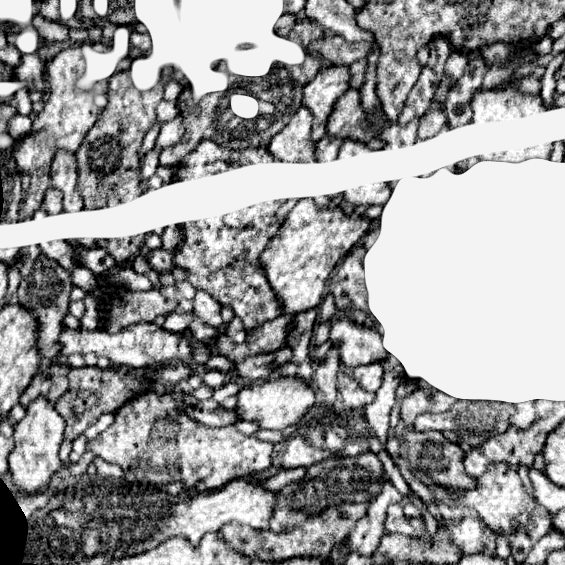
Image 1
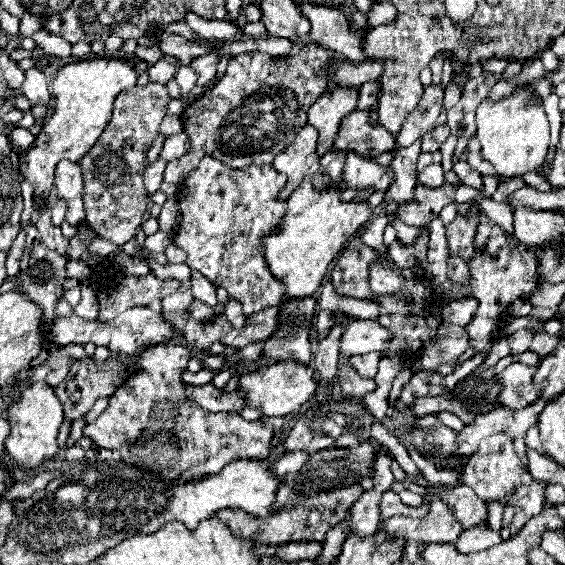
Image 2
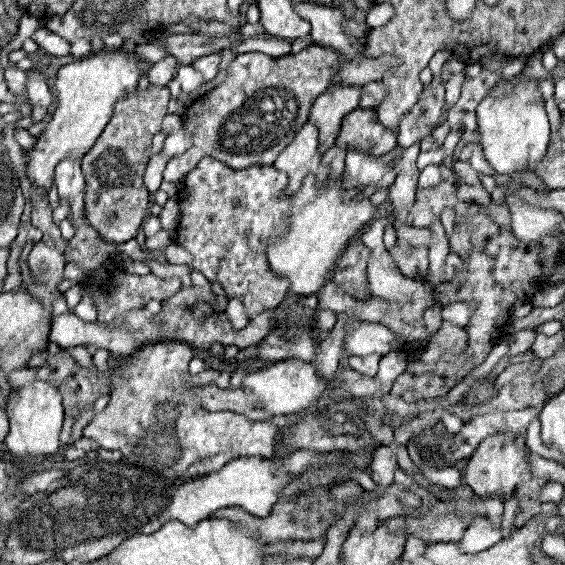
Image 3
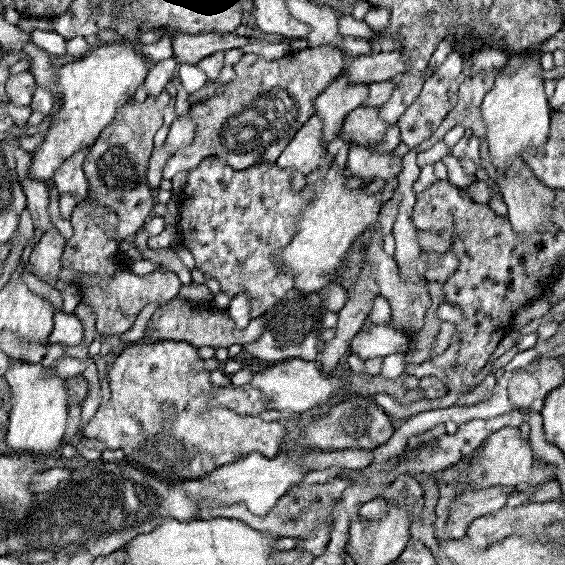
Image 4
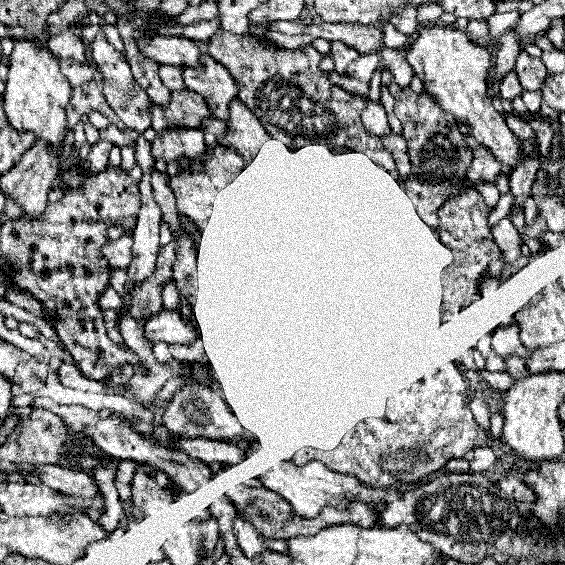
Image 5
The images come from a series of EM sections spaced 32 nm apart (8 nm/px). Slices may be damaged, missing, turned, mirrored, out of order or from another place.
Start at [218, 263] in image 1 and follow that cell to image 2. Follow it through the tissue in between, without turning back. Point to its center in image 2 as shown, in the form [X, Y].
[223, 212]

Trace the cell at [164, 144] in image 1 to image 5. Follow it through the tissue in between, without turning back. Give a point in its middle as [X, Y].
[374, 119]

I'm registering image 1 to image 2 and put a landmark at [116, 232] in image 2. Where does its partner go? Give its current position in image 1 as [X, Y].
[119, 246]

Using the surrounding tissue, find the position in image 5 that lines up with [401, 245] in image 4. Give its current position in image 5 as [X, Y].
[152, 230]

